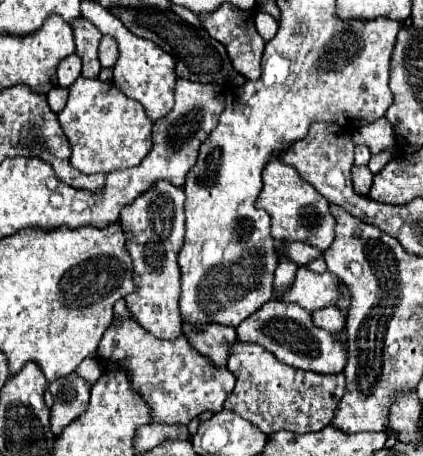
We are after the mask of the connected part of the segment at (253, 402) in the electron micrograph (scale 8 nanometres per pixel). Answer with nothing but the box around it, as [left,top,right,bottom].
[224,341,344,435]

